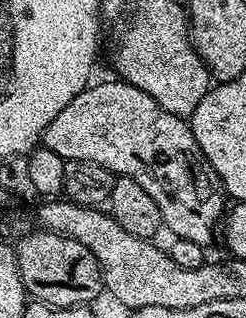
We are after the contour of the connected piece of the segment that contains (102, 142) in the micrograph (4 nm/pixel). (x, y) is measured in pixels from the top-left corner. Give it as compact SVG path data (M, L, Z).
M111 77L108 83L92 82L43 131L42 146L53 149L64 161L76 159L89 161L109 169L115 176L127 175L153 201L157 201L157 209L161 209L163 227L172 231L175 239L197 241L204 249L210 248L210 243L217 239L217 232L221 227L221 220L225 215L225 192L223 182L217 177L213 165L201 153L201 145L191 132L190 122L184 116L169 113L169 109L161 109L149 93L141 93L132 83L125 83L118 78Z

